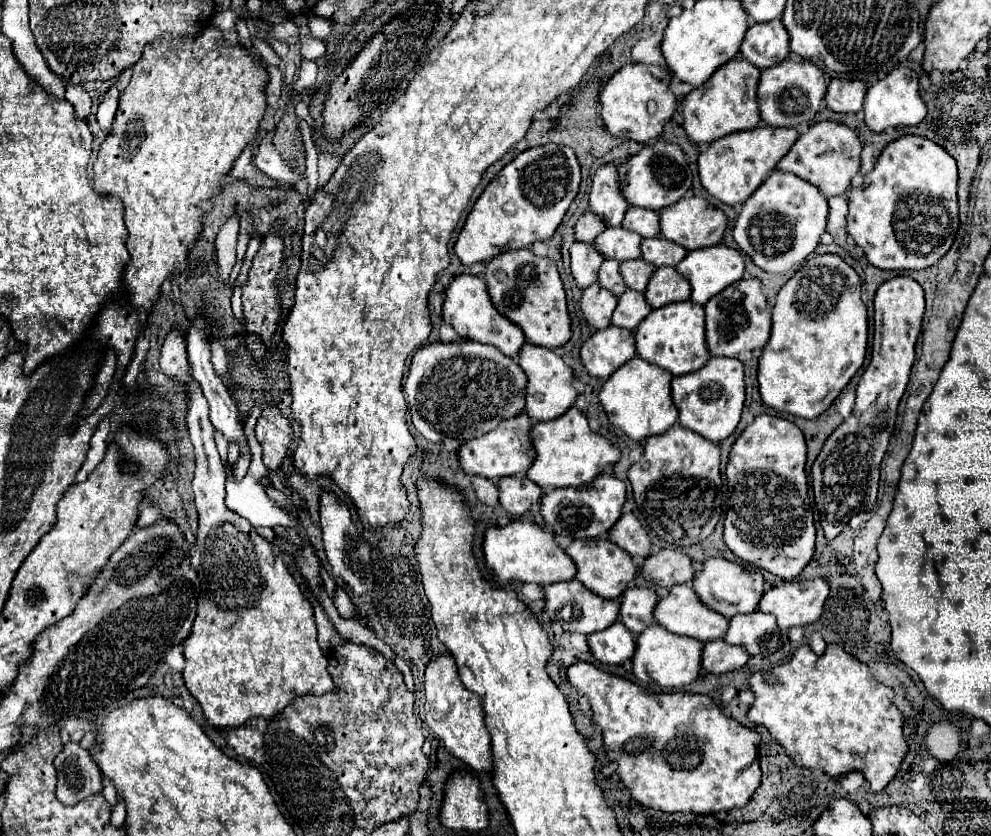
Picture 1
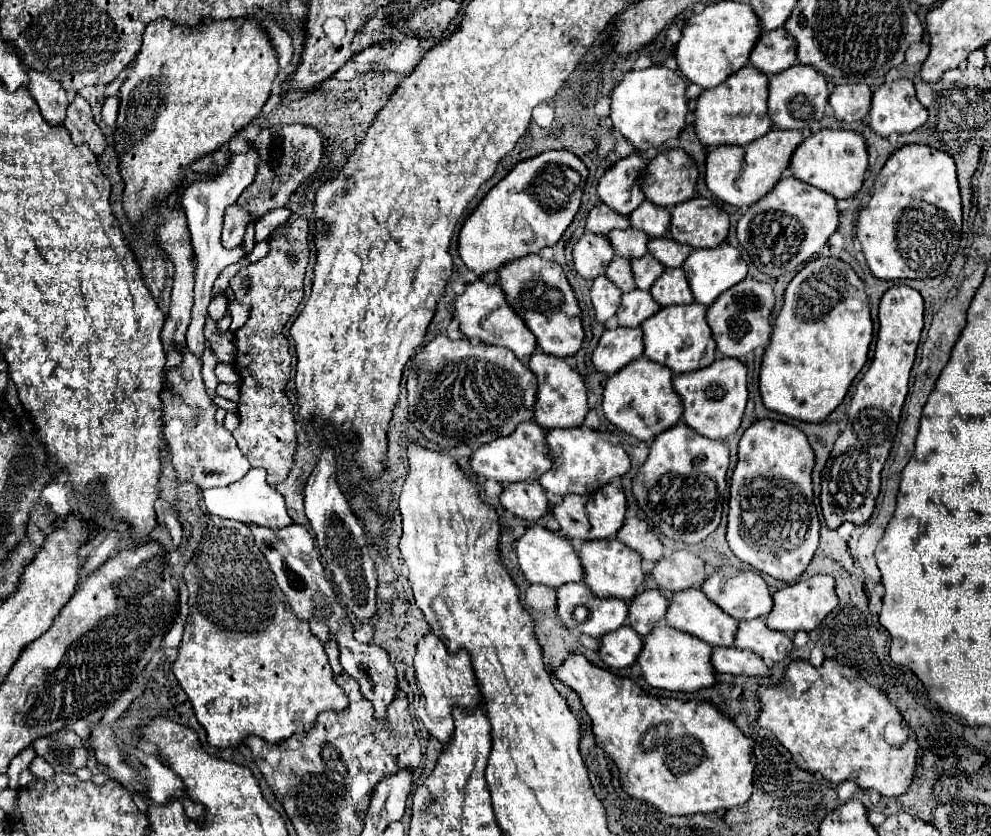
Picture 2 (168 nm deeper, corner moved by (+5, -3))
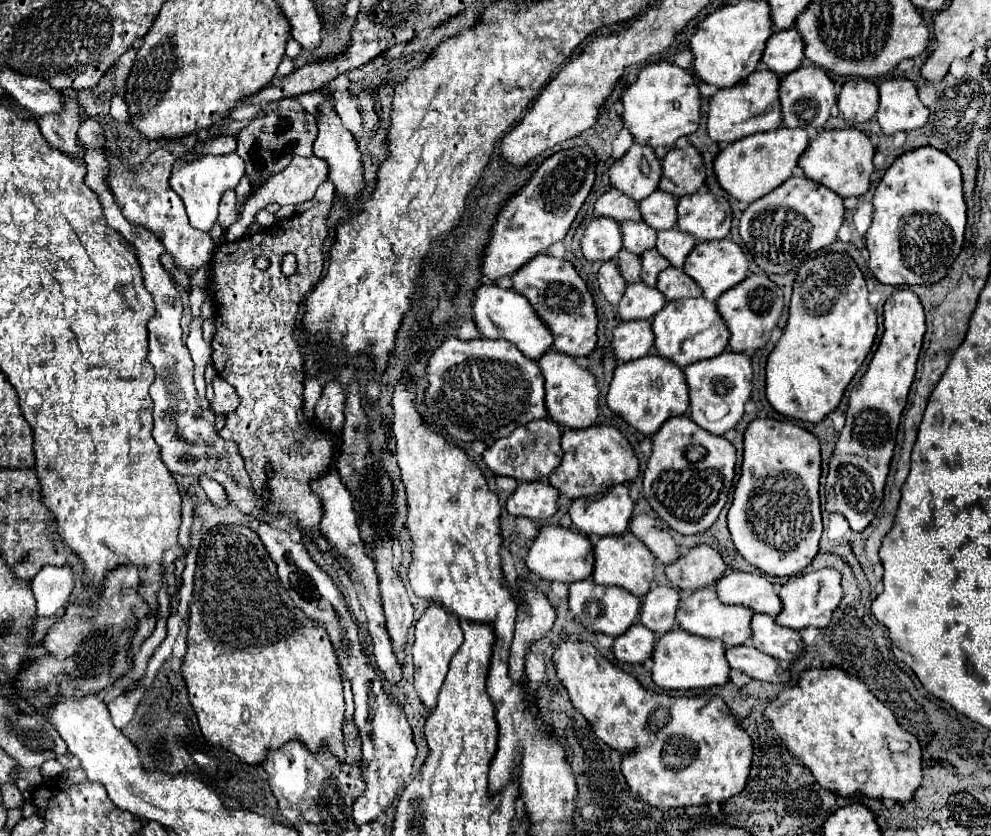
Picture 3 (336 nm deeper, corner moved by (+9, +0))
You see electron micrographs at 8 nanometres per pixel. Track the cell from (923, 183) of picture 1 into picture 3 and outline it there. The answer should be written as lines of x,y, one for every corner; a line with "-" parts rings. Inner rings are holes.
922,146
916,150
908,150
898,156
892,166
884,172
880,184
876,186
874,198
874,214
872,224
866,232
866,248
870,252
868,266
874,276
892,286
900,284
934,284
942,280
956,256
960,254
964,242
964,226
966,226
966,204
962,198
962,176
958,164
932,146

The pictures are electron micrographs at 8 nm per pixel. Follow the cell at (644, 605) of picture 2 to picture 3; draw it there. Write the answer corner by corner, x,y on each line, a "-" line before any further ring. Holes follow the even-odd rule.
652,586
642,600
638,620
642,626
652,630
656,636
666,634
674,628
674,612
678,606
678,590
668,586

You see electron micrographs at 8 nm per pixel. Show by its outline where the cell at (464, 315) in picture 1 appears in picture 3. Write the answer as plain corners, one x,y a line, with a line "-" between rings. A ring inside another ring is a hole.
482,284
474,294
472,312
474,312
474,322
476,322
478,330
486,338
490,338
490,340
508,340
526,358
538,360
538,356
542,356
552,346
550,330
536,316
530,302
524,296
520,296
516,290
504,290
504,288
498,288
496,284

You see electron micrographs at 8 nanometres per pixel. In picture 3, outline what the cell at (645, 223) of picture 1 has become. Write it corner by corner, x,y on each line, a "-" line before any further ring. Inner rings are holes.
652,192
638,202
642,220
654,230
670,230
676,226
676,198
666,192

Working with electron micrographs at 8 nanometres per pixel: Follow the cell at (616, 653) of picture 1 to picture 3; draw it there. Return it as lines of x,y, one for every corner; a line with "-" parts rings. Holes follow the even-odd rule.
636,622
622,636
614,638
612,652
618,662
642,664
644,660
648,660
652,656
654,642
656,642
656,634

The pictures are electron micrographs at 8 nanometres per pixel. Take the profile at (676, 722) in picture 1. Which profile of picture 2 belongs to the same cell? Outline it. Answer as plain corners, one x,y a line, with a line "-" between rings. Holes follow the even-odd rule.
570,653
568,659
556,669
556,677
568,685
570,689
574,689
582,701
582,707
584,711
590,715
592,719
592,731
594,731
594,737
596,737
596,743
614,759
614,763
618,765
618,771
620,771
620,785
622,789
634,797
634,799
642,799
642,801
648,801
652,803
654,807
658,807
660,811
666,811
666,815
670,816
687,816
694,815
694,813
710,813
710,811
716,811
716,809
730,809
730,807
736,807
736,805
744,805
750,795
752,795
752,773
754,773
754,761
752,761
752,745
754,741
748,739
736,725
730,717
722,715
714,705
702,701
702,703
696,703
696,701
680,701
680,699
658,699
658,697
652,697
652,695
636,695
636,687
628,681
620,681
620,679
628,679
628,677
618,677
606,669
600,669
596,665
592,665
582,653

